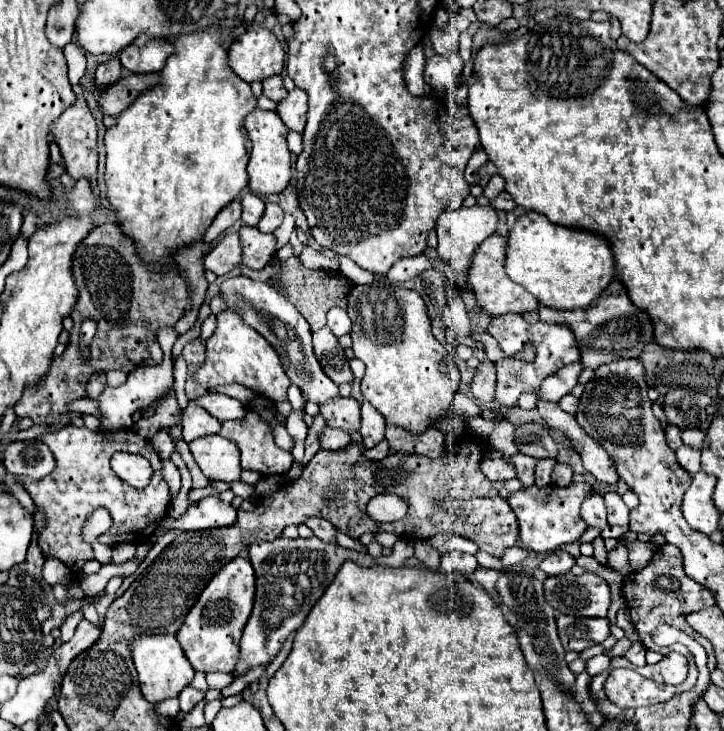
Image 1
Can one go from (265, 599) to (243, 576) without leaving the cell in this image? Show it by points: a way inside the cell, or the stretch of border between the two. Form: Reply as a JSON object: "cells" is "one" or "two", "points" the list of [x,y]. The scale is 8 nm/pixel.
{"cells":"two","points":[[233,672],[240,654],[239,644],[253,609],[256,592],[254,568],[249,559]]}

